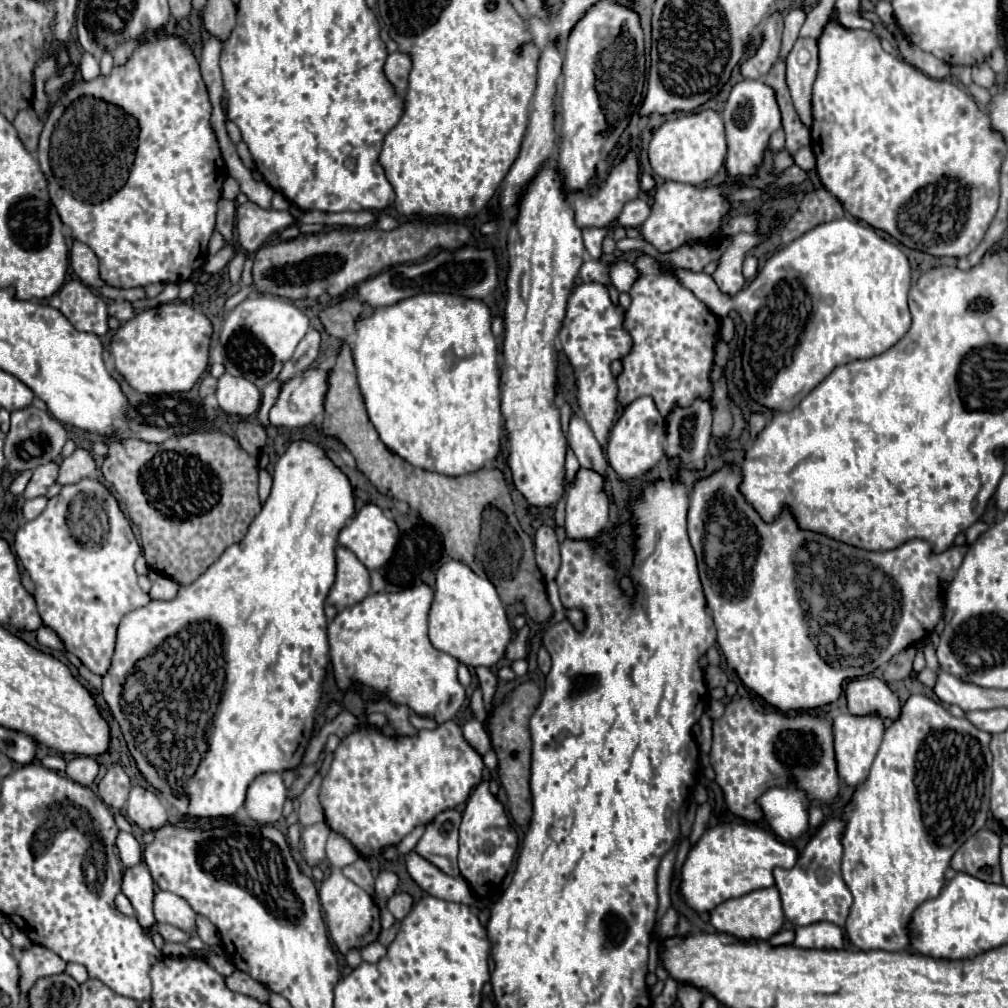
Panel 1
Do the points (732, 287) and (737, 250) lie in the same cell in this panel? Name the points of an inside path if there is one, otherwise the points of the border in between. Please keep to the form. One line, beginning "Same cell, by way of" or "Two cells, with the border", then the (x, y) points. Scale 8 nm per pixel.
Same cell, by way of (728, 283)

